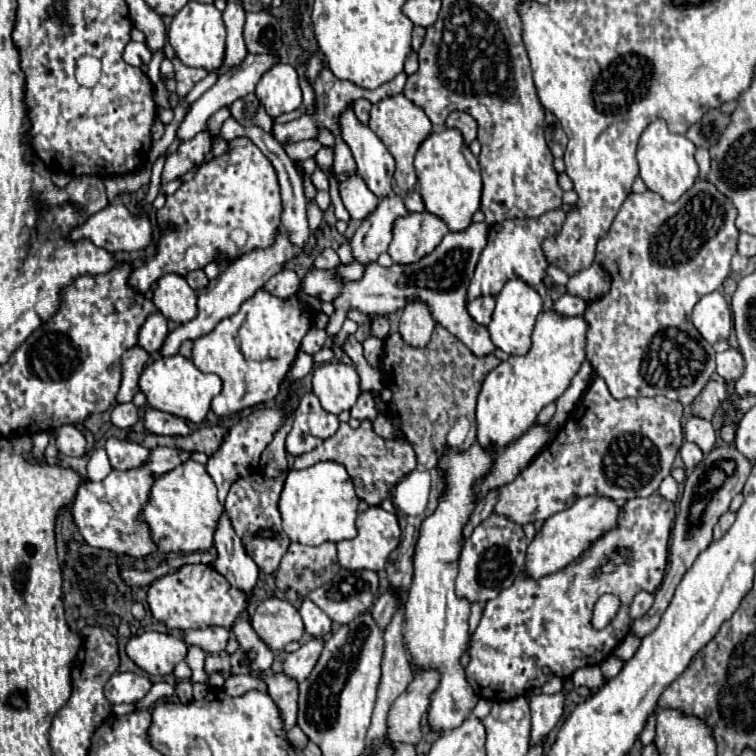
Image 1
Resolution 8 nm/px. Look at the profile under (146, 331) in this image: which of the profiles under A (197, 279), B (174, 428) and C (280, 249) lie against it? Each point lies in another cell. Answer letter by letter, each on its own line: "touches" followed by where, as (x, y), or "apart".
A: apart
B: apart
C: touches (164, 341)

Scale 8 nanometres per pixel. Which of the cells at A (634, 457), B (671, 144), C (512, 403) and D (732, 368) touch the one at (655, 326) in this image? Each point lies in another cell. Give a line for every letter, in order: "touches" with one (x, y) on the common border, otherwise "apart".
A: touches (637, 396)
B: touches (667, 200)
C: touches (585, 336)
D: touches (715, 361)

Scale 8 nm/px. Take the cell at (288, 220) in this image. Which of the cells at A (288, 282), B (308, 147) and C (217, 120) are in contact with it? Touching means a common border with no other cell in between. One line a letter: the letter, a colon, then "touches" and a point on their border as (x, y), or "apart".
A: apart
B: touches (287, 154)
C: touches (222, 124)

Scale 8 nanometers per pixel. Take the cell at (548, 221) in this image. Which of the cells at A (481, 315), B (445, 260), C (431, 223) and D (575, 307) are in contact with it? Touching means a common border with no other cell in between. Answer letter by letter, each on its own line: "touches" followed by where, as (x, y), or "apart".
A: touches (482, 296)
B: touches (476, 264)
C: apart
D: apart

